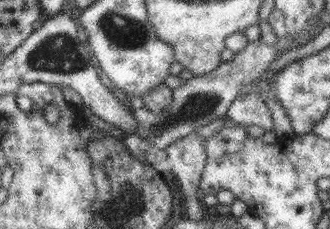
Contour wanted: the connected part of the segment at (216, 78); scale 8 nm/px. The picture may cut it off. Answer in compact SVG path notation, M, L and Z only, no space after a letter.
M260 40L249 41L244 49L234 53L232 60L220 63L210 74L182 80L176 88L172 88L172 105L168 109L158 113L145 106L134 110L137 117L135 133L152 145L166 150L172 142L178 141L197 127L224 117L242 87L254 84L260 77L264 77L266 68L276 57L275 50L275 47Z

